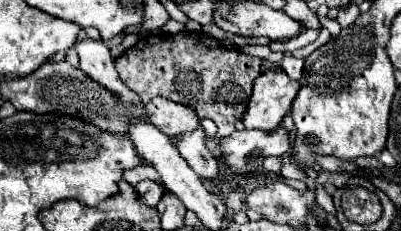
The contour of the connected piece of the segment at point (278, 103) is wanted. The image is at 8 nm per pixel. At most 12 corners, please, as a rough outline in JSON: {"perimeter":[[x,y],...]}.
{"perimeter":[[282,68],[254,80],[246,130],[276,130],[300,90]]}

